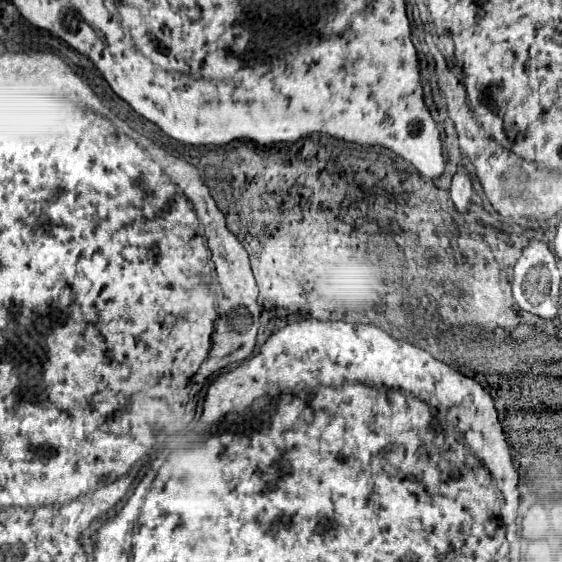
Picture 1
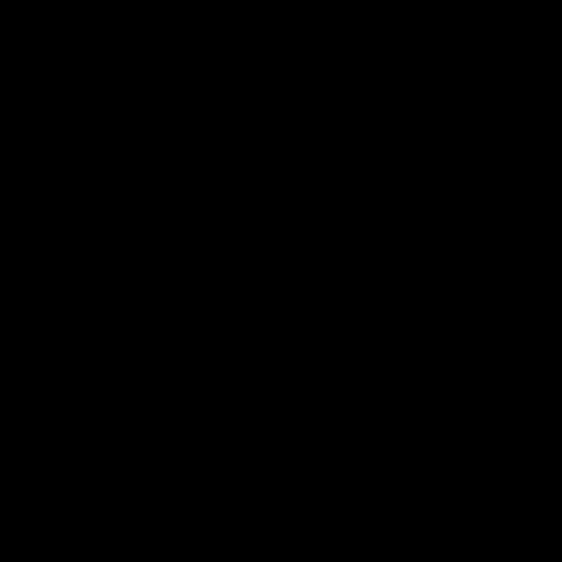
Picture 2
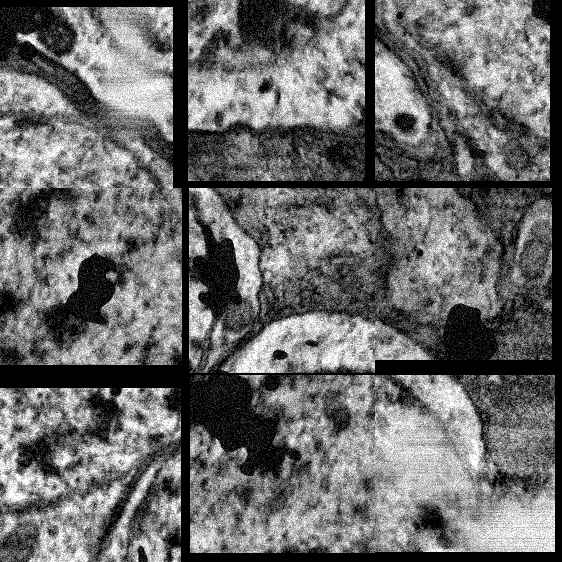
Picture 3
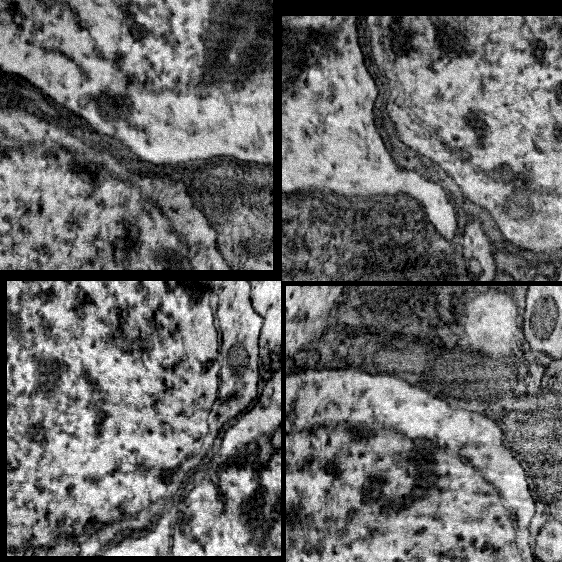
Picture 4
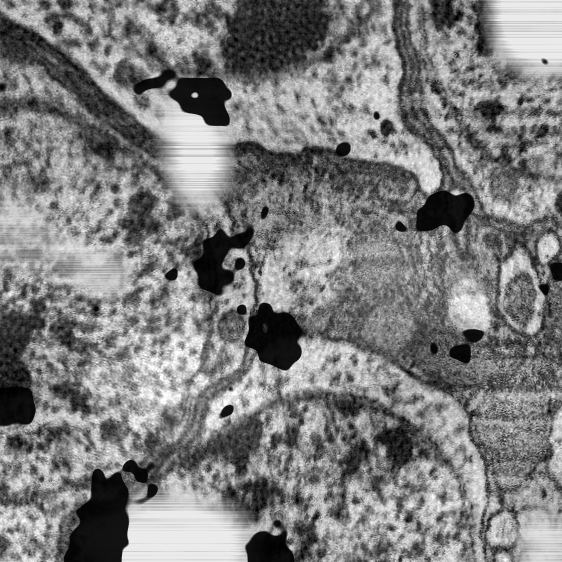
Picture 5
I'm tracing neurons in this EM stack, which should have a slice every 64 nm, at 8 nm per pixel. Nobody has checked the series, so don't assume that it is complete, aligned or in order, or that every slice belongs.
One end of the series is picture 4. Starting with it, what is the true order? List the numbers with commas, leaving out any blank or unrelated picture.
4, 5, 1, 3

